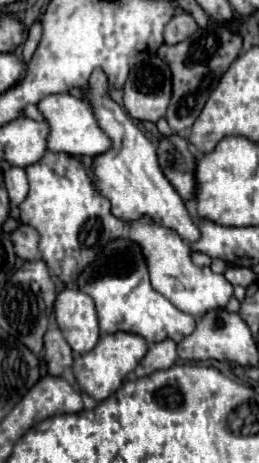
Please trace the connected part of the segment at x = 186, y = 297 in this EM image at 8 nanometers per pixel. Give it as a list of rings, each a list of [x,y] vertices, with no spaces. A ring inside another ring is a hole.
[[[141,216],[139,220],[129,222],[129,240],[135,240],[143,248],[143,256],[147,260],[151,276],[151,286],[167,300],[171,300],[181,312],[201,316],[209,310],[227,306],[229,298],[233,296],[233,286],[225,280],[223,274],[211,272],[209,266],[193,264],[189,244],[183,242],[175,230],[155,224],[149,216]]]

